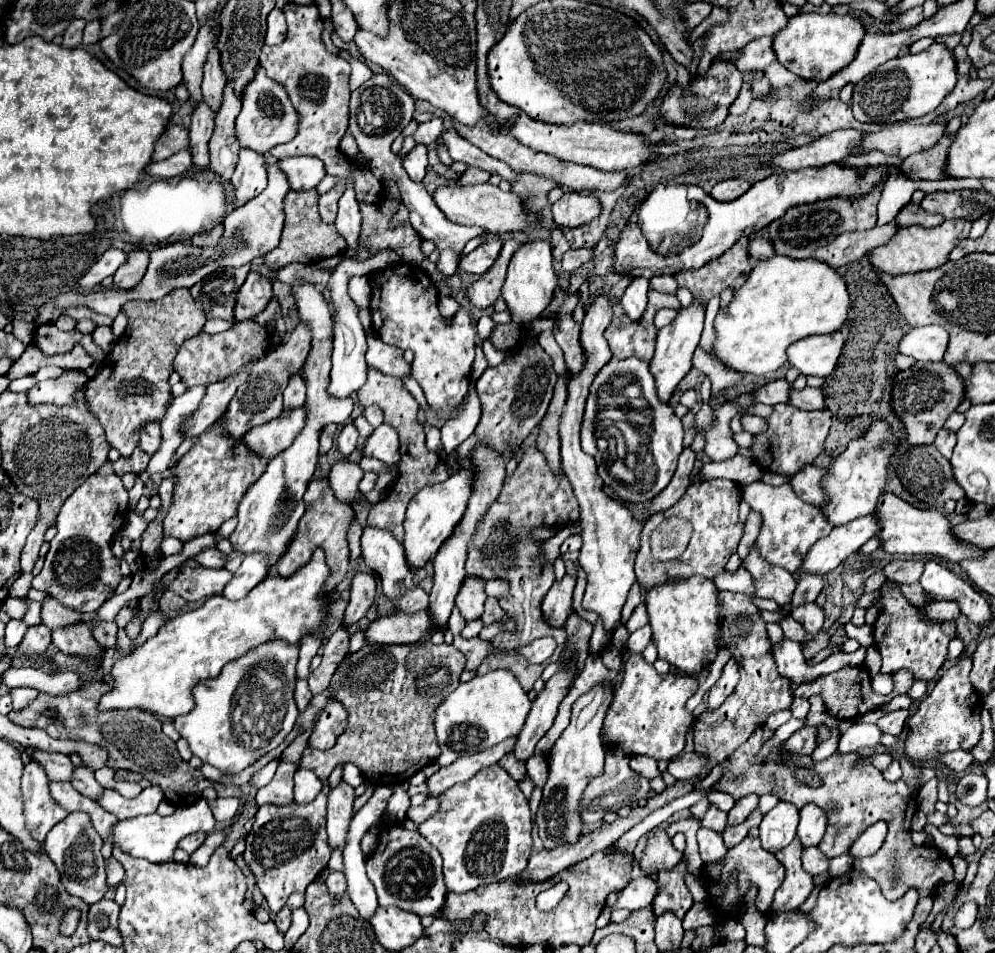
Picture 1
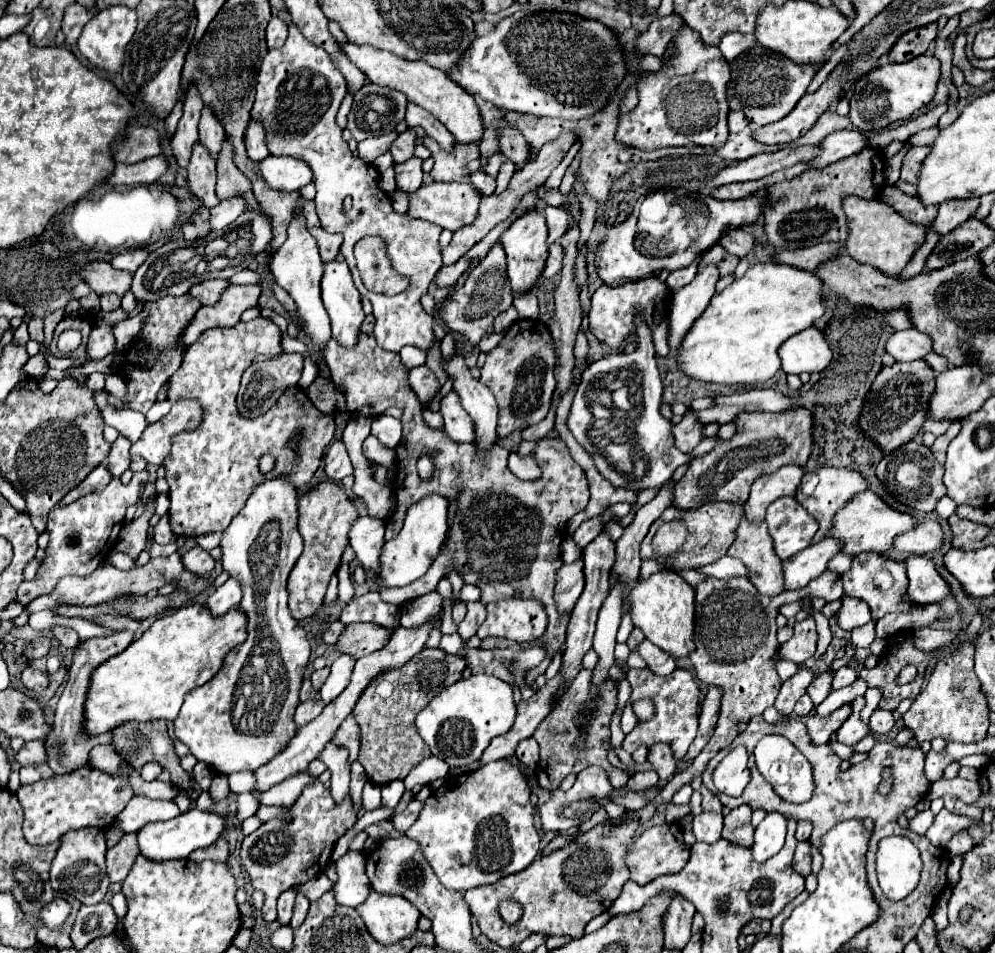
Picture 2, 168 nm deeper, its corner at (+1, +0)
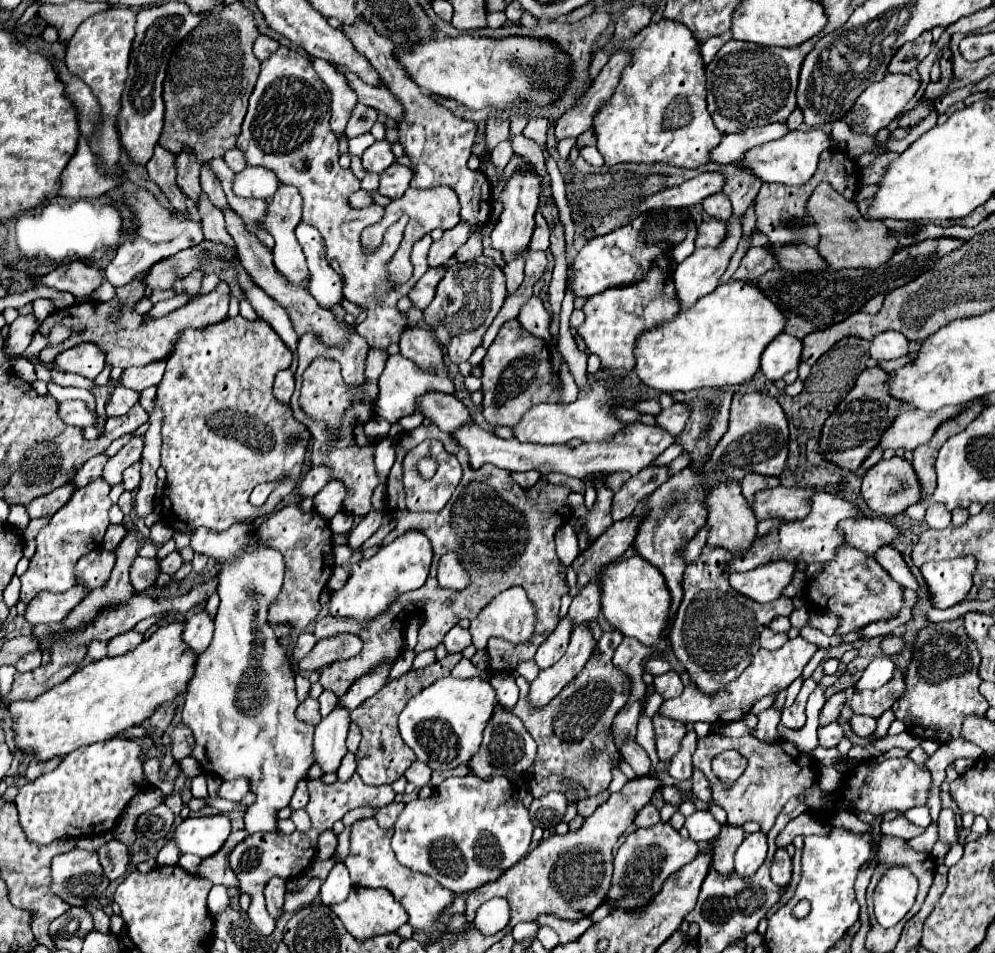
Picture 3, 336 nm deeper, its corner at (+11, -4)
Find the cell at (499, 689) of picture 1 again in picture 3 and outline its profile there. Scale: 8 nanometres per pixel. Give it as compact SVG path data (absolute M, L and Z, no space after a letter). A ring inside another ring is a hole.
M444 677L414 695L400 713L400 735L430 769L454 769L466 763L480 747L482 731L492 717L496 693L484 677Z

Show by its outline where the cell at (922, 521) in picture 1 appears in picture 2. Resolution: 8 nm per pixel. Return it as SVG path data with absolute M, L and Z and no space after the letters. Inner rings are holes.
M864 491L856 499L852 499L844 509L840 509L834 517L834 527L828 535L844 541L844 553L858 555L864 551L888 555L894 549L894 539L900 533L908 533L908 529L916 527L916 519L908 513L902 513L882 501L876 493Z

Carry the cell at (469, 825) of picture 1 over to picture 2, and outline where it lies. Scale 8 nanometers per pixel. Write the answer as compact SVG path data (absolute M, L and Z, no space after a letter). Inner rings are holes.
M508 759L488 763L476 771L446 779L442 787L426 799L418 821L406 831L406 835L420 843L424 857L432 865L442 885L446 885L448 889L464 893L472 887L496 883L506 875L514 875L526 869L540 851L540 839L532 819L530 793L532 791L524 781L520 769Z

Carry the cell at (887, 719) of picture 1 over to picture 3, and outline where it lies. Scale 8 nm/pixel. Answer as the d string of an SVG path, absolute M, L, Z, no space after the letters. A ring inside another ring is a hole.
M852 715L848 723L852 727L852 733L858 737L870 737L876 729L876 719L866 717L866 715Z

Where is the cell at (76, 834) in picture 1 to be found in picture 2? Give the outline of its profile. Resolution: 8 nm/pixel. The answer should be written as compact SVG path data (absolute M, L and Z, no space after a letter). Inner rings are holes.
M84 827L84 829L72 829L72 831L64 833L60 837L60 847L56 851L56 857L52 861L50 885L58 893L66 893L84 905L100 903L110 885L104 857L106 857L106 841L104 841L102 829Z

